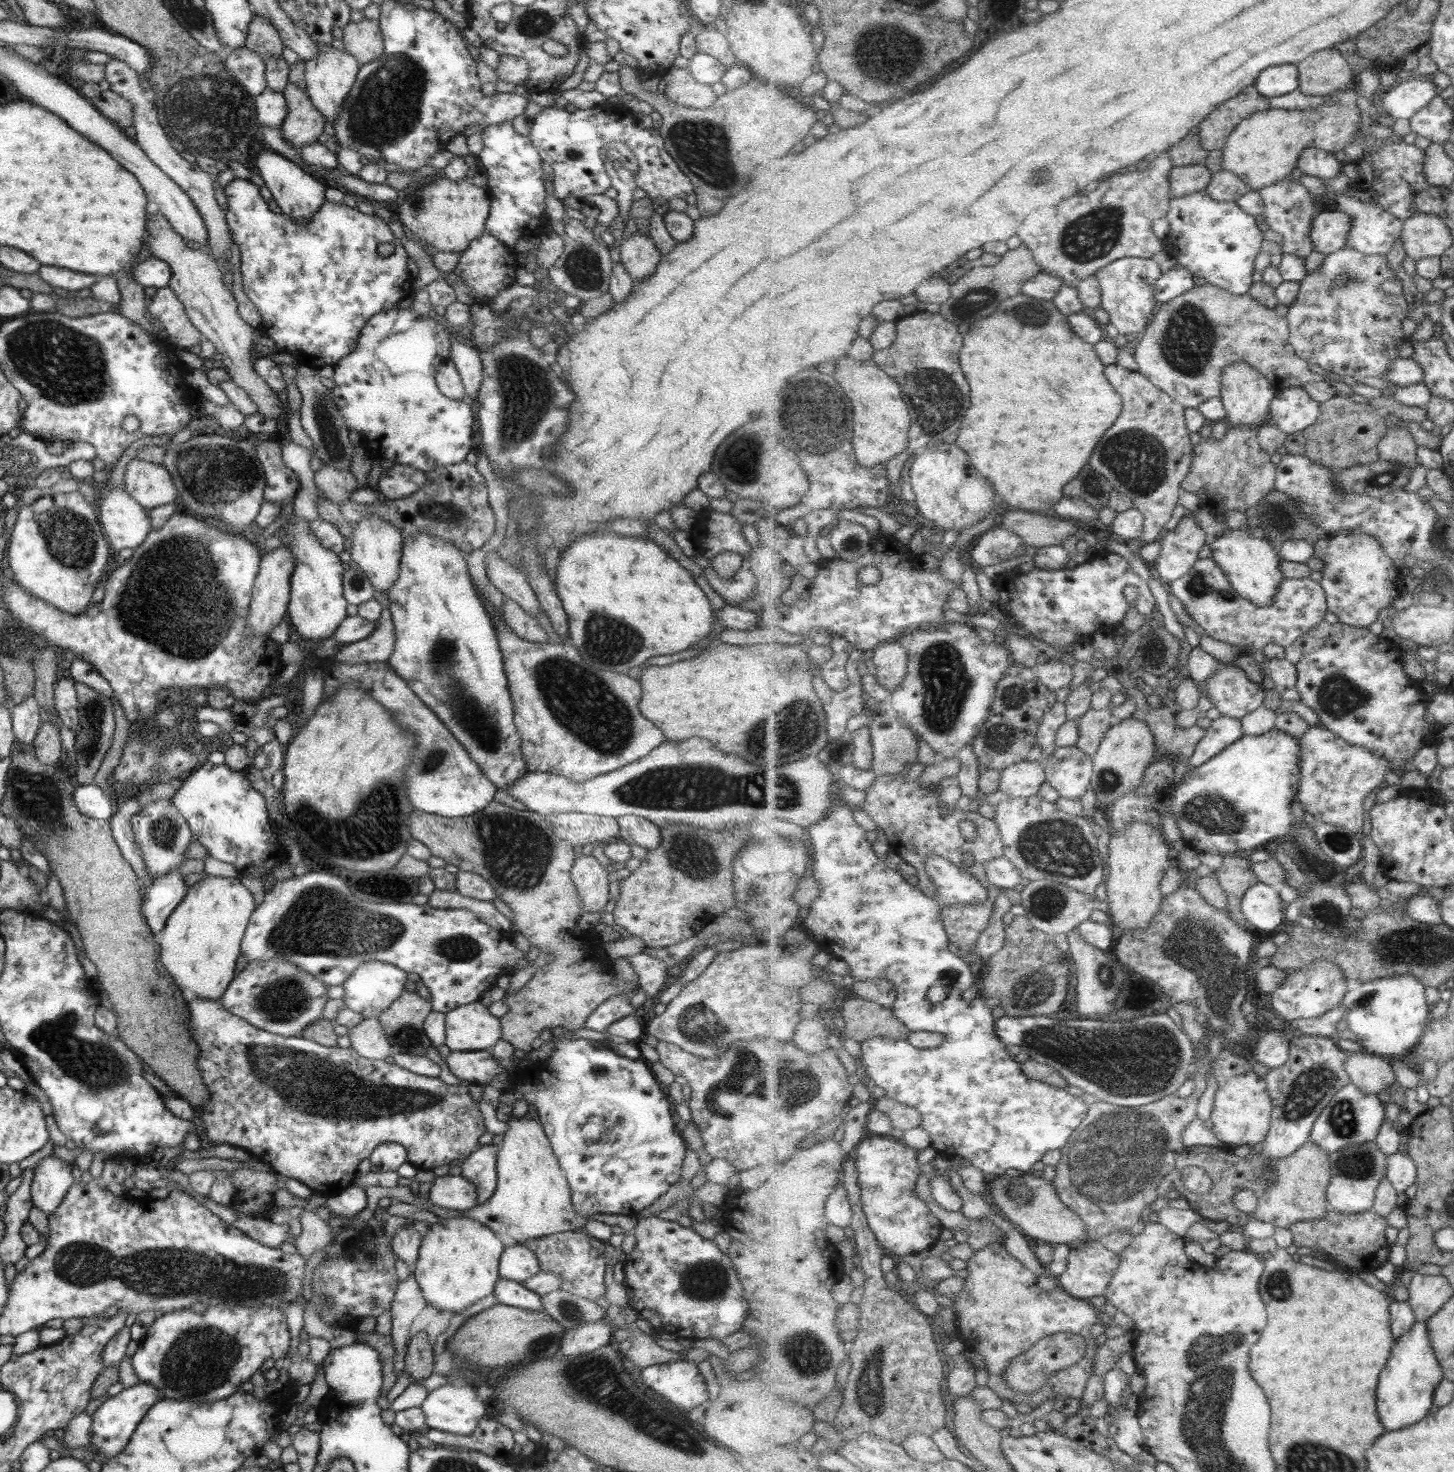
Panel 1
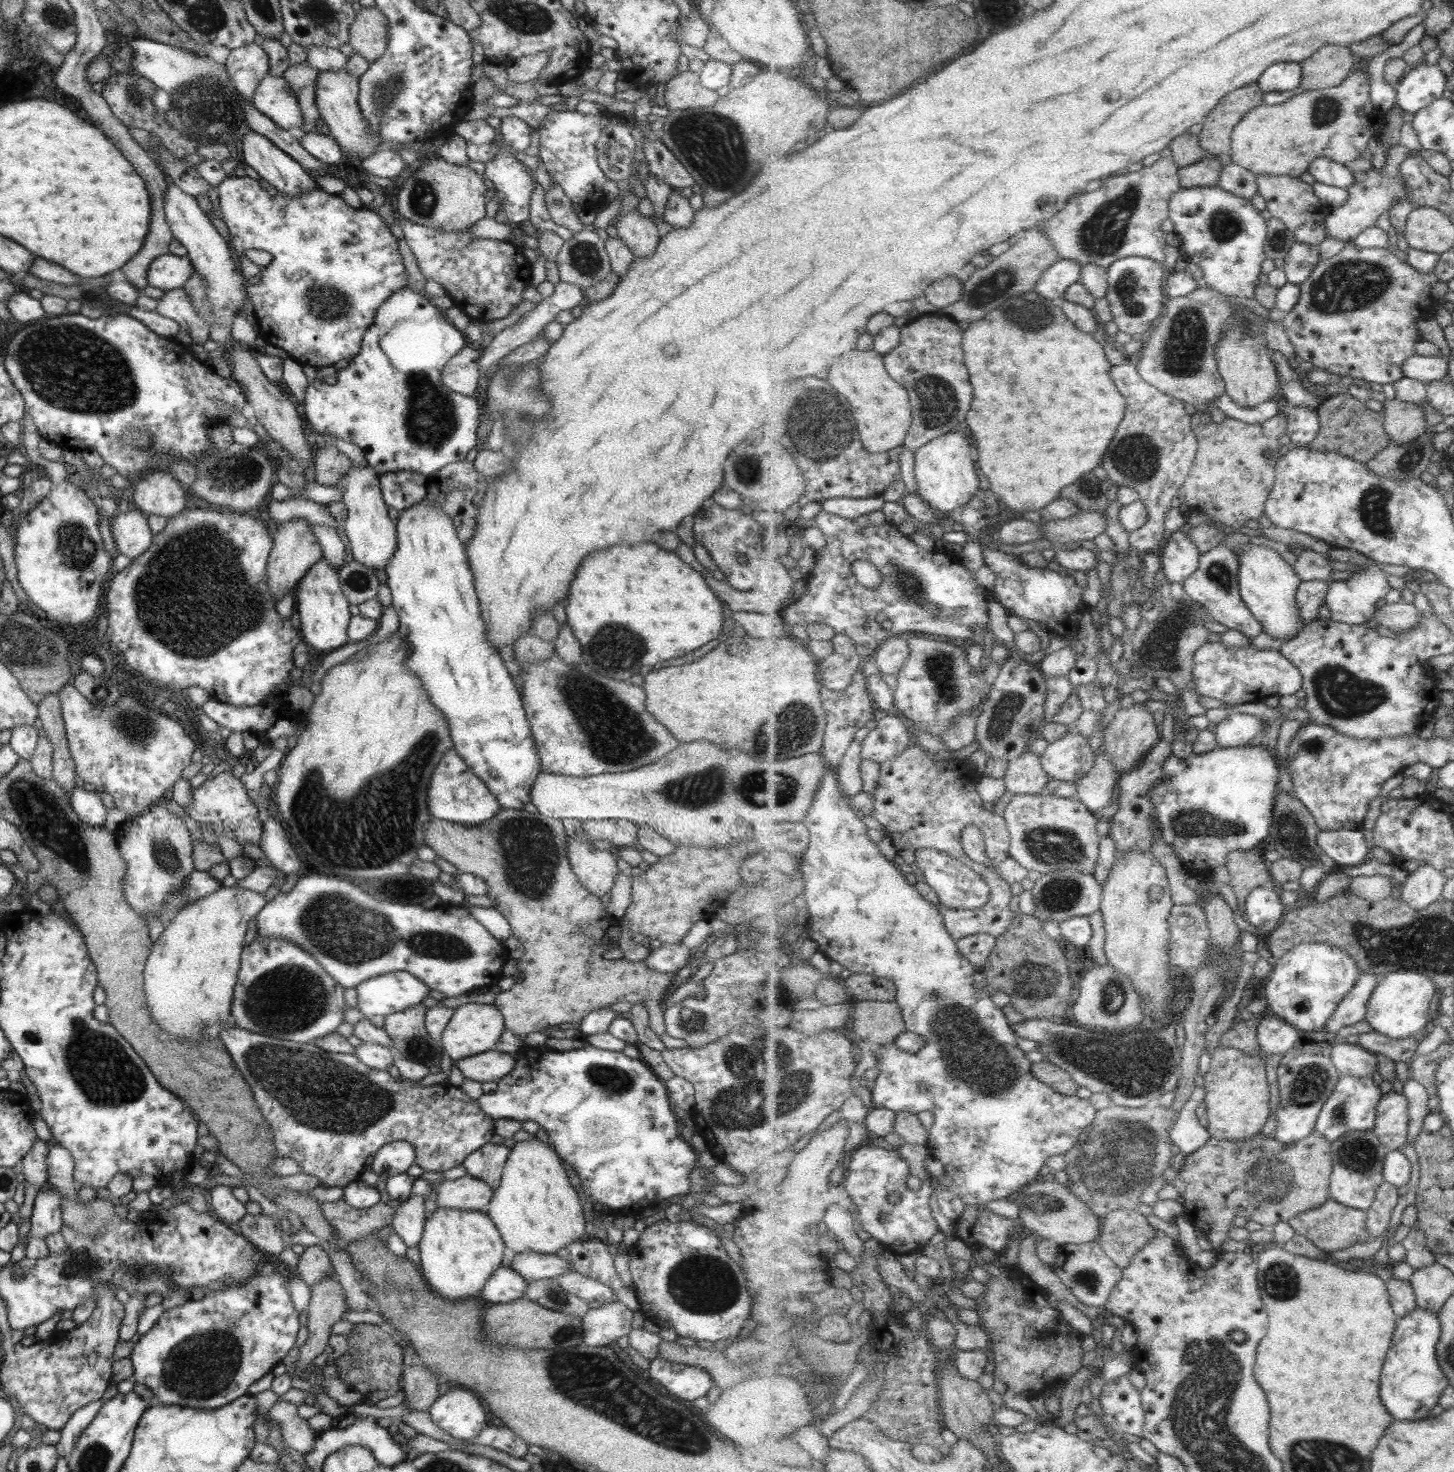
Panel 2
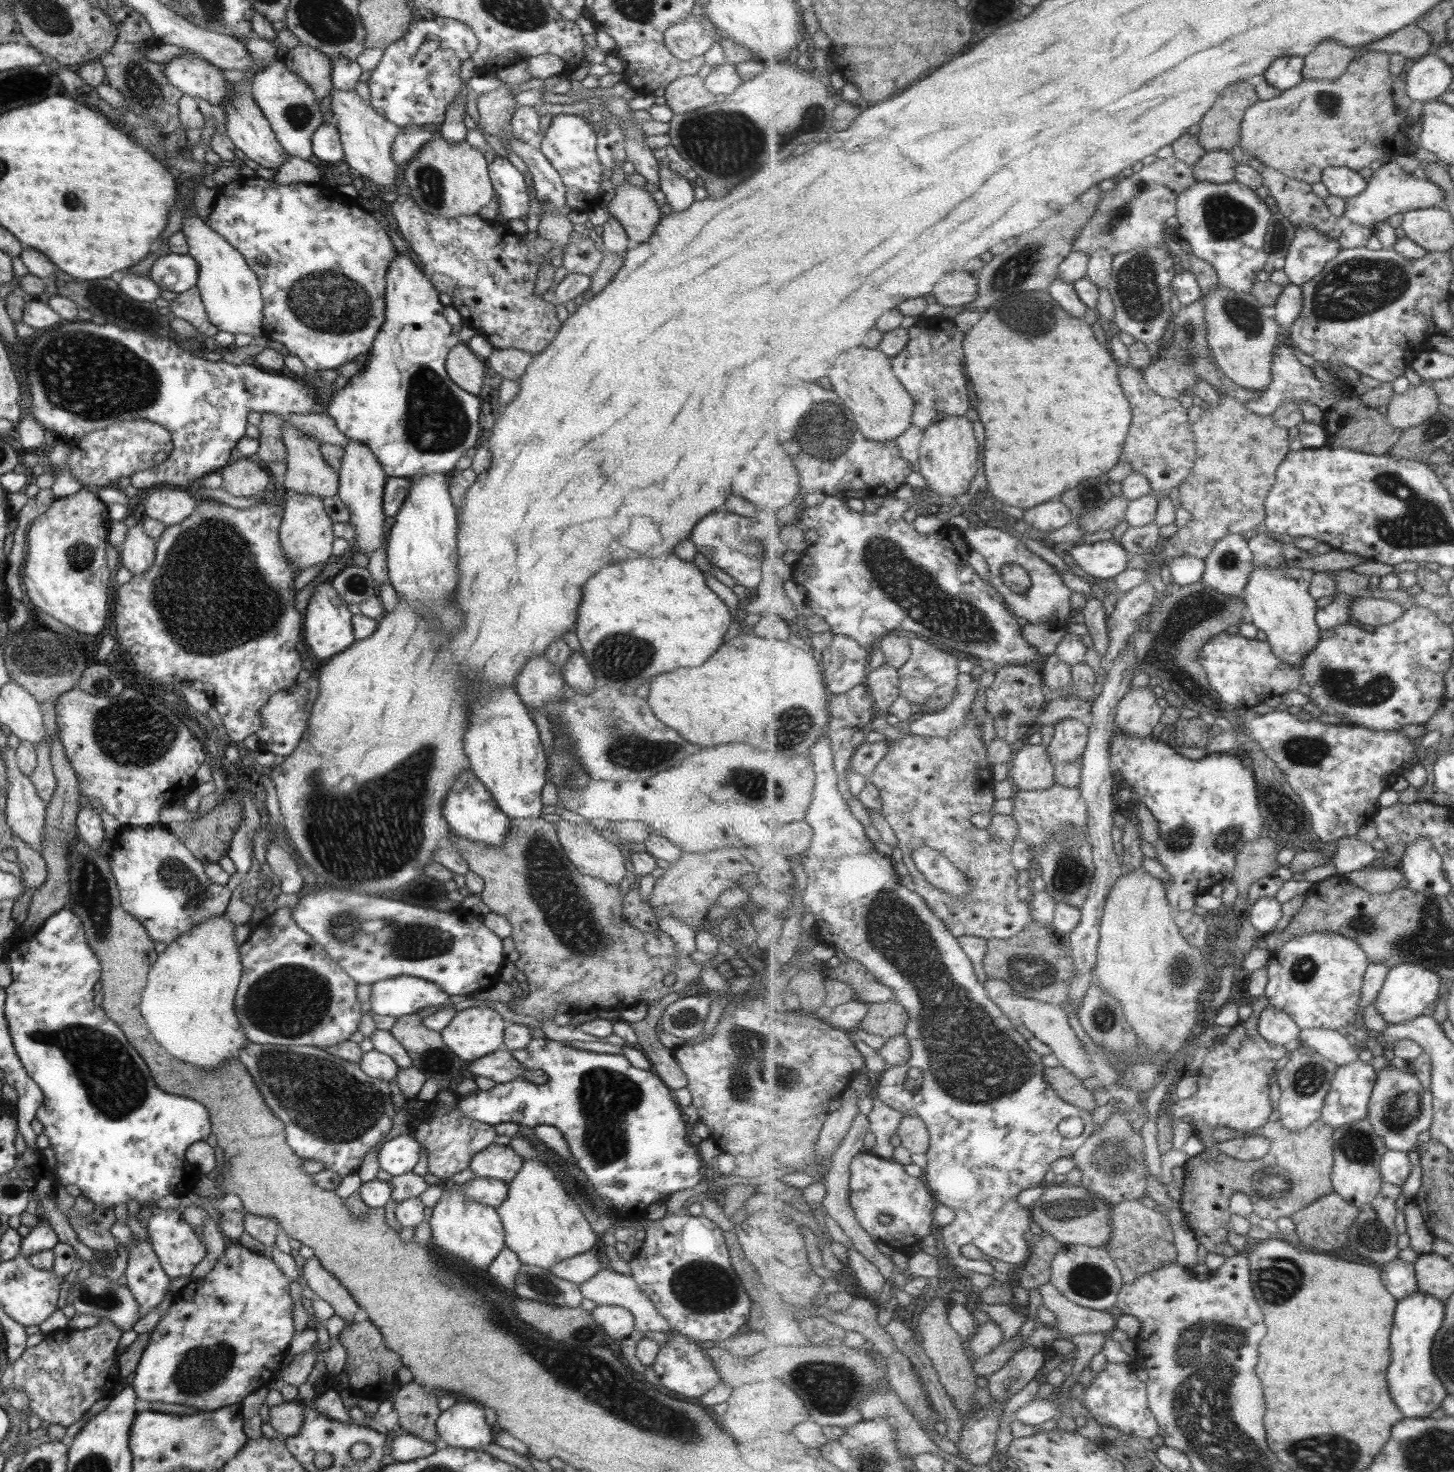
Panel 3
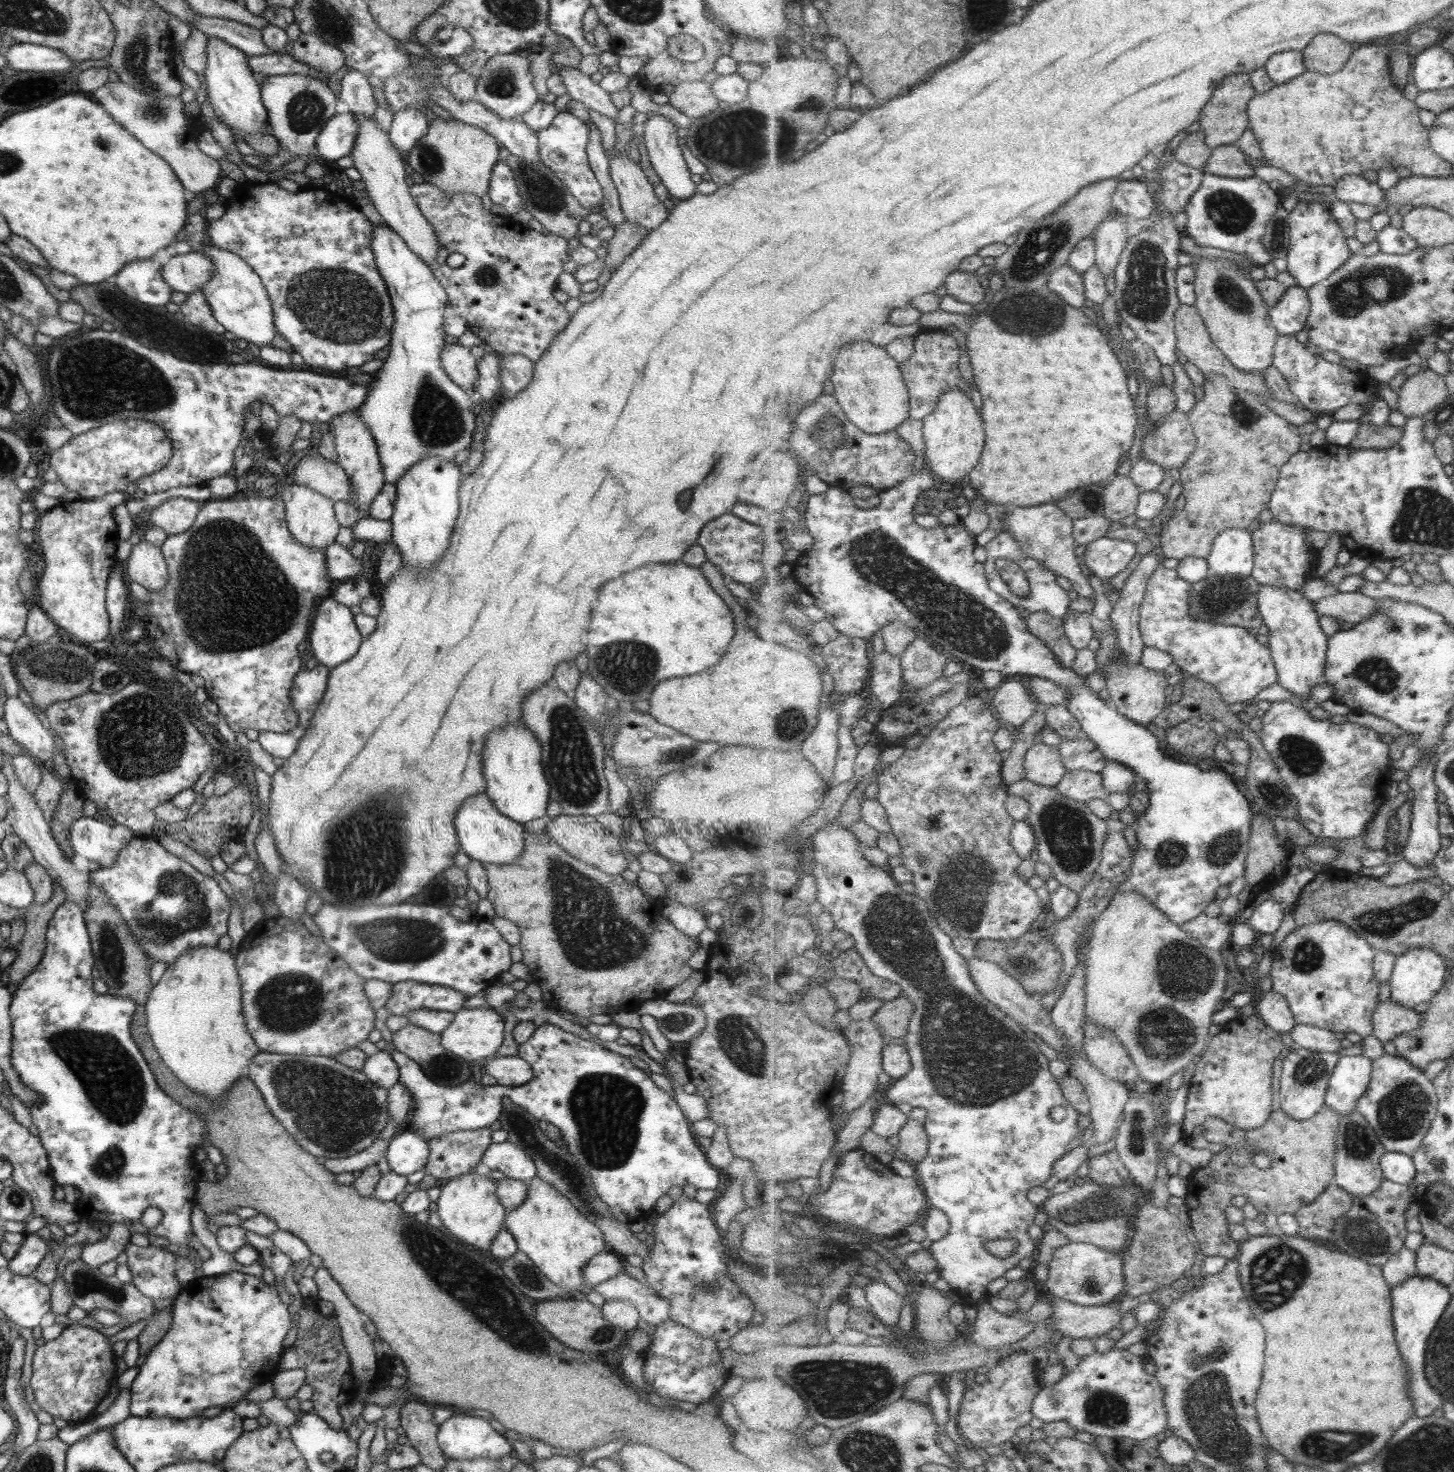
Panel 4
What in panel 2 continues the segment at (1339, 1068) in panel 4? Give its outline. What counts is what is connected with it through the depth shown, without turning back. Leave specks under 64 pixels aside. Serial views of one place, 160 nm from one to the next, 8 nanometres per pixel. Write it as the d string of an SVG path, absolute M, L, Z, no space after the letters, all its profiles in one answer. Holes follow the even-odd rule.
M1341 1074L1339 1084L1332 1097L1321 1109L1316 1129L1331 1143L1339 1141L1341 1137L1356 1131L1374 1131L1377 1118L1377 1107L1382 1099L1381 1088L1373 1082L1373 1078L1357 1078L1349 1074Z

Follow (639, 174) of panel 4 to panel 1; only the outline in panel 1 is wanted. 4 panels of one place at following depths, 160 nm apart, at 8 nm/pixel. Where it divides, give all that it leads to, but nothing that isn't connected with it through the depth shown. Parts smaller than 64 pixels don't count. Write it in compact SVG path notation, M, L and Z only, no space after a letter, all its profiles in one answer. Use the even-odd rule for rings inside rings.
M634 231L624 235L619 243L619 263L632 282L639 282L653 274L661 256L647 233Z

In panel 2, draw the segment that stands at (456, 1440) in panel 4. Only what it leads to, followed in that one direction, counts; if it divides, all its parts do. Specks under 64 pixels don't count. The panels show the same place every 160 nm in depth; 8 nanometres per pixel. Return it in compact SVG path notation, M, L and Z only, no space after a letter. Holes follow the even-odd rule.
M449 1389L429 1406L432 1423L456 1439L468 1439L488 1423L488 1410L471 1391Z

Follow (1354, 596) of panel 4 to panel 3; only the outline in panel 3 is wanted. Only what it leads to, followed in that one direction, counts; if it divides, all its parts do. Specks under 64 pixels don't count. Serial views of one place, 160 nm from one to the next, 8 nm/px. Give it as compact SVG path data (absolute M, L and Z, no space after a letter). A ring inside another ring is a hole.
M1371 596L1356 597L1351 607L1355 620L1373 627L1397 622L1405 614L1406 609L1406 605L1391 599Z

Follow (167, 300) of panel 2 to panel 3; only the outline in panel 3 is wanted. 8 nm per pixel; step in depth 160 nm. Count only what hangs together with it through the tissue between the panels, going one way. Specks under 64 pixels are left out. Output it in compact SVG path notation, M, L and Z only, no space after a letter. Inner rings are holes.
M196 286L185 290L185 292L177 293L175 298L169 302L168 308L175 318L189 322L203 336L214 336L218 331L217 327L210 323L204 312Z

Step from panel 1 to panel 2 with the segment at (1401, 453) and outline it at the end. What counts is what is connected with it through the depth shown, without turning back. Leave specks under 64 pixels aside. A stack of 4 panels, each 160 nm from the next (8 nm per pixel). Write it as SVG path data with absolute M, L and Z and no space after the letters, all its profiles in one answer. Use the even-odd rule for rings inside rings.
M1394 397L1383 402L1384 427L1392 443L1405 444L1417 440L1427 431L1422 403L1405 402Z

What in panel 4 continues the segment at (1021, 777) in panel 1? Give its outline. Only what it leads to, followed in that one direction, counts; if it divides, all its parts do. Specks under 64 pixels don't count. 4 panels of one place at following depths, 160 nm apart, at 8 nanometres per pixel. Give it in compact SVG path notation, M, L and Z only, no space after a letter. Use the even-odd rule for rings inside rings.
M1034 744L1025 755L1026 778L1045 787L1058 787L1068 773L1059 747Z

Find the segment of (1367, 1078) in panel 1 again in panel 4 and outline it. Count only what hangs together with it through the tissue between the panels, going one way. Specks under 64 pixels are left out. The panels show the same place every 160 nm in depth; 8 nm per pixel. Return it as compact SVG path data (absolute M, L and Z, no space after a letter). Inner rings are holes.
M1296 1023L1291 1032L1295 1047L1303 1047L1317 1052L1335 1052L1343 1048L1341 1040L1332 1030L1313 1025Z

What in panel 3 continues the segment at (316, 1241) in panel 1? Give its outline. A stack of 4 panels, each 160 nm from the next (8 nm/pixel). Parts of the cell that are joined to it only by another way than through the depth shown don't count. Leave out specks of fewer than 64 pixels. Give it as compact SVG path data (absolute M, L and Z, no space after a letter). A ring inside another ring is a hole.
M315 1256L308 1258L303 1264L302 1278L307 1281L306 1286L314 1292L314 1296L330 1304L333 1312L340 1316L346 1325L355 1322L358 1306L352 1294L319 1265Z

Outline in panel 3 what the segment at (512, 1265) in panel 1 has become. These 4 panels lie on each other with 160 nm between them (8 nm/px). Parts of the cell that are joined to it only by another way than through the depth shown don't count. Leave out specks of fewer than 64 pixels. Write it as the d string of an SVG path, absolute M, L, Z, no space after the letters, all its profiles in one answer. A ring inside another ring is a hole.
M581 1251L578 1255L553 1263L547 1270L555 1277L579 1285L595 1276L599 1266L594 1253Z

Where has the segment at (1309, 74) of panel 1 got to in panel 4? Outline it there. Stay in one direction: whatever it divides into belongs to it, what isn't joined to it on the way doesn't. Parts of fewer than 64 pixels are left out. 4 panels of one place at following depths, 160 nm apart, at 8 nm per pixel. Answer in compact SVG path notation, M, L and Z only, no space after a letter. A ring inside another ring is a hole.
M1317 34L1303 51L1304 64L1307 70L1335 74L1344 68L1357 47L1336 34Z

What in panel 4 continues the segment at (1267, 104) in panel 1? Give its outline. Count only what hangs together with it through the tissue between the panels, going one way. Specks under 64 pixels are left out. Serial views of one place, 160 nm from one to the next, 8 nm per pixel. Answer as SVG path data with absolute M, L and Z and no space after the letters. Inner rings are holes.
M1232 74L1225 77L1213 93L1212 100L1205 105L1199 120L1201 130L1204 131L1206 143L1213 149L1219 145L1236 144L1243 133L1249 128L1248 106L1252 98L1257 95L1250 74Z

